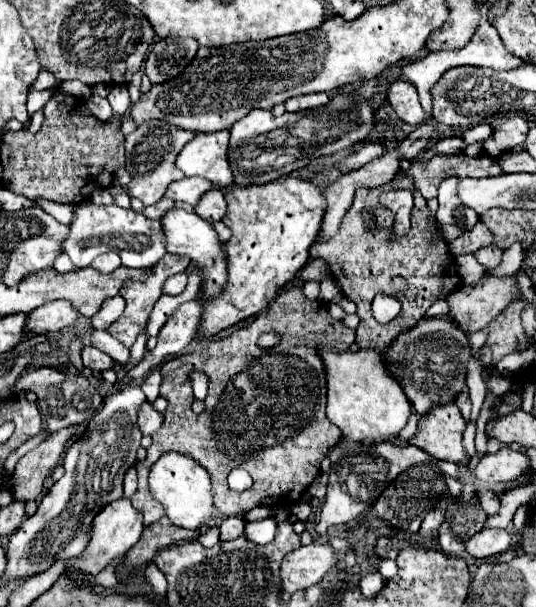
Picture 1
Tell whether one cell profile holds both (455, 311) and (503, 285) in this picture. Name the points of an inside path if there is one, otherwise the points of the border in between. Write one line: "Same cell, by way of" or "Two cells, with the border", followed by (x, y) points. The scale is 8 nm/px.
Same cell, by way of (467, 303)

